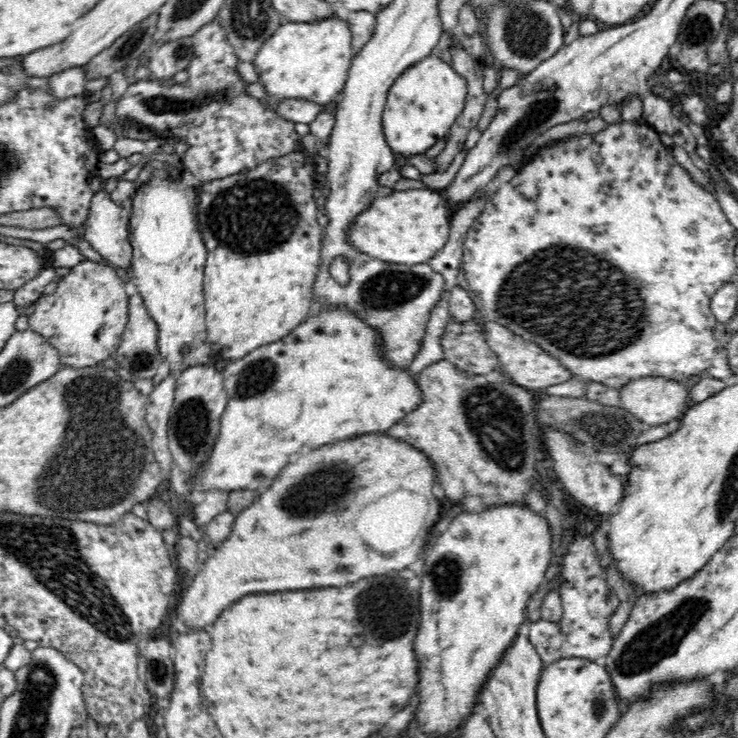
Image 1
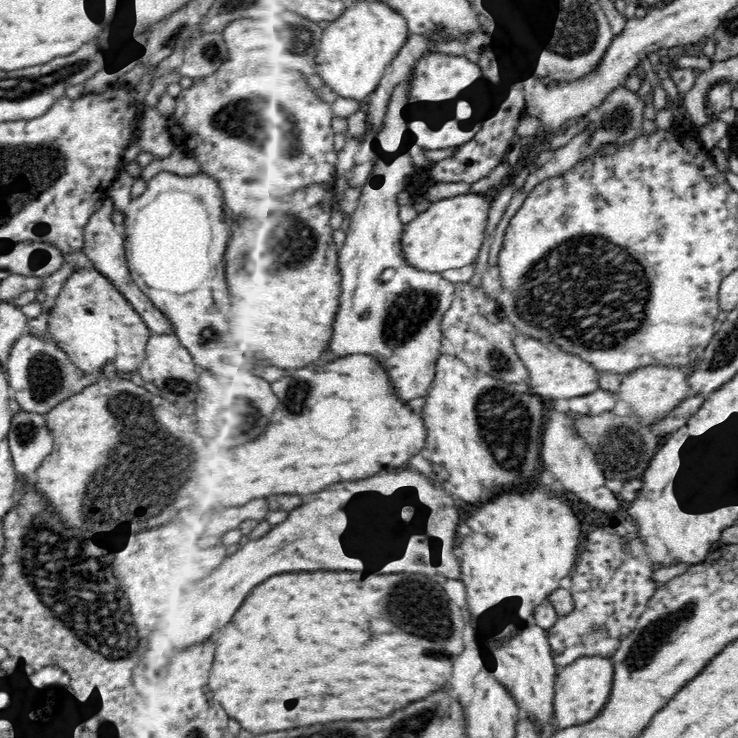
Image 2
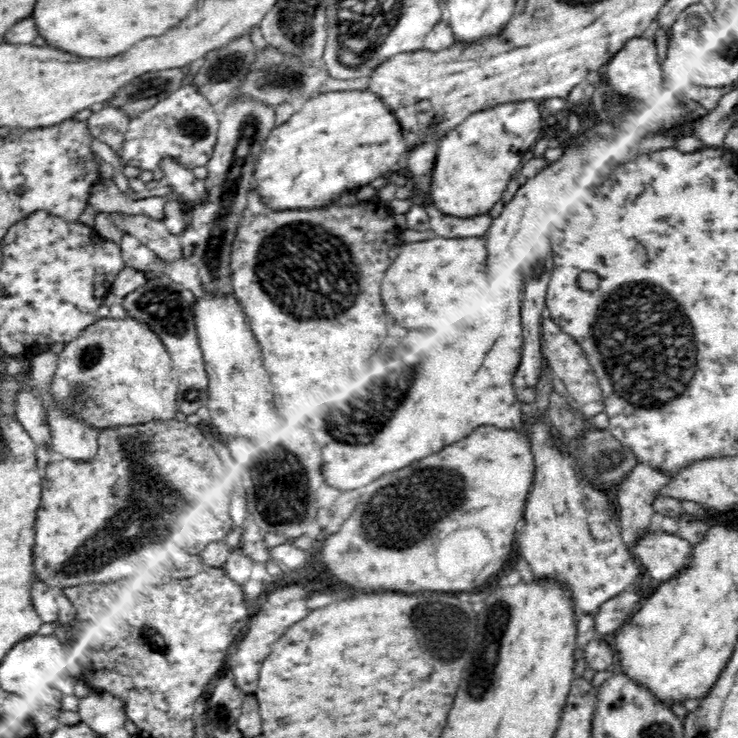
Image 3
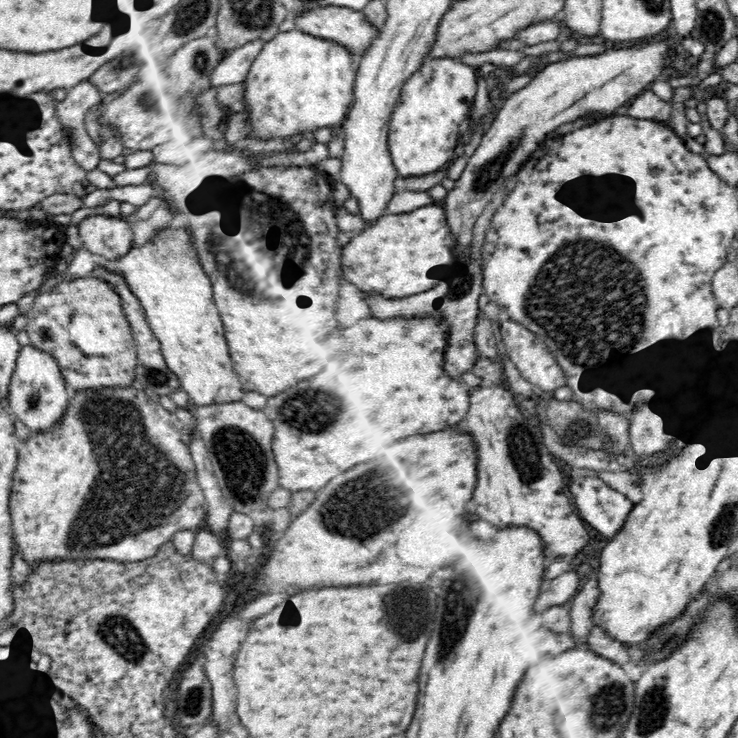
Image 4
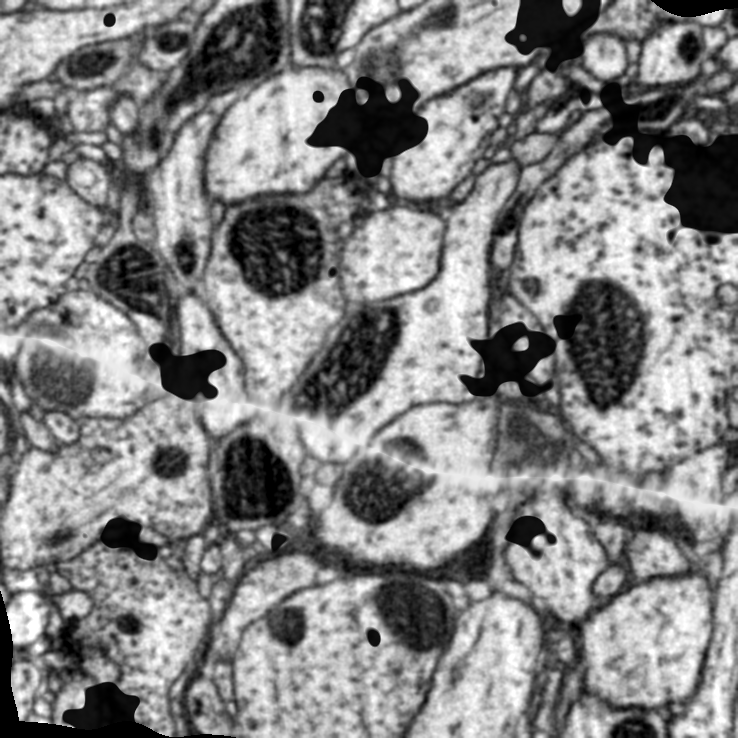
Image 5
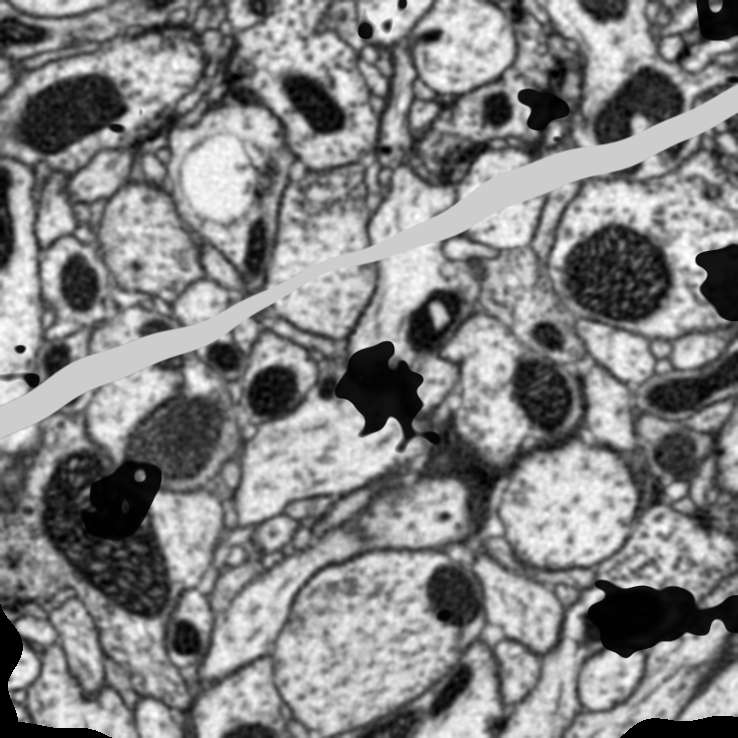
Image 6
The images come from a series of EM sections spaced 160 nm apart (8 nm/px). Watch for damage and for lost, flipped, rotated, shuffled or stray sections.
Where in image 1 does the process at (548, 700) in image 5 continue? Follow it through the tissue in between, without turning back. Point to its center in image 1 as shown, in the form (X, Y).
(510, 696)

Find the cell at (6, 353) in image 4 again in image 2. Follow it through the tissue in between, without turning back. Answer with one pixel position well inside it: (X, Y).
(10, 321)

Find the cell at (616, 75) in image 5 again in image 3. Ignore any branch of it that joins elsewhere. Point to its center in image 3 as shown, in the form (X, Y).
(633, 72)

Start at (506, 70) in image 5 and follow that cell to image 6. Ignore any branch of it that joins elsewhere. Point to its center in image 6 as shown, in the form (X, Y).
(461, 42)

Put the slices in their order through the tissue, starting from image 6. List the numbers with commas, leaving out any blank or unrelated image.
6, 2, 1, 4, 3, 5

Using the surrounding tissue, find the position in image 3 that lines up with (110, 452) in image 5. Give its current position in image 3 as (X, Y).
(124, 480)

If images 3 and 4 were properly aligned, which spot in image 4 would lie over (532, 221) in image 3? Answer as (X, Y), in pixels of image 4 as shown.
(476, 187)

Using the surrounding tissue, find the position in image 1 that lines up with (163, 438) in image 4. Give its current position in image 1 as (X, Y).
(123, 420)

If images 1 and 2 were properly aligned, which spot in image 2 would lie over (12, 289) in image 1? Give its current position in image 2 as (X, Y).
(8, 312)

